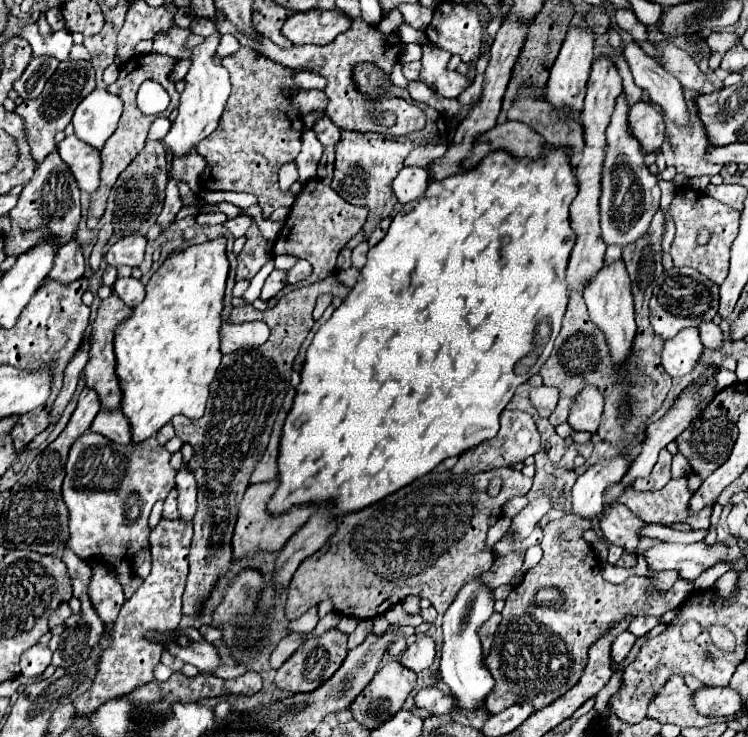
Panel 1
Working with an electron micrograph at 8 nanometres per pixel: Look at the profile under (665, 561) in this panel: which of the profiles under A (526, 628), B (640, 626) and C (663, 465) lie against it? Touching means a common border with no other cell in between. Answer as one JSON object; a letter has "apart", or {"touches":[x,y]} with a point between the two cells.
{"A":{"touches":[686,580]},"B":"apart","C":"apart"}

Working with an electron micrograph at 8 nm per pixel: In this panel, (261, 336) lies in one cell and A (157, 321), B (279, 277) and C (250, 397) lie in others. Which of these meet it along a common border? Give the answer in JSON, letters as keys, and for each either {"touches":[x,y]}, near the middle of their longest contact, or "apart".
{"A":{"touches":[220,339]},"B":"apart","C":{"touches":[256,347]}}

